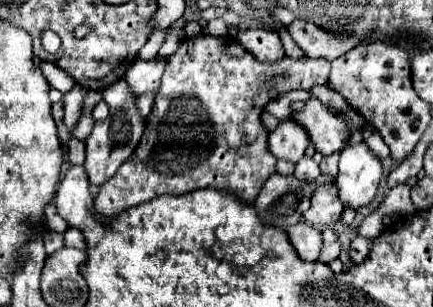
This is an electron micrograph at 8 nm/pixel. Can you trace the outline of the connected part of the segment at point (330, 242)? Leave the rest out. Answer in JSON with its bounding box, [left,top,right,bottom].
[320,229,342,263]

